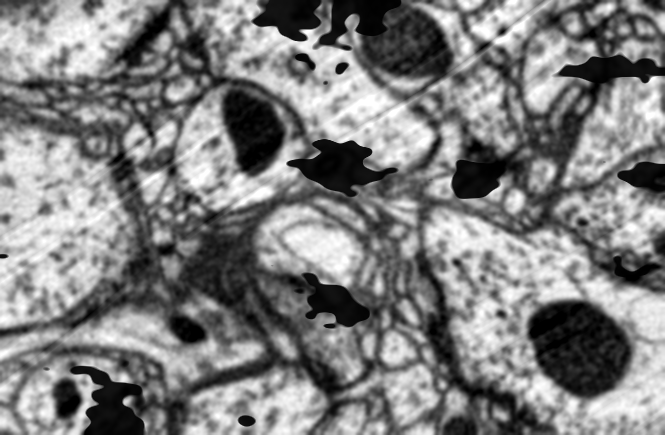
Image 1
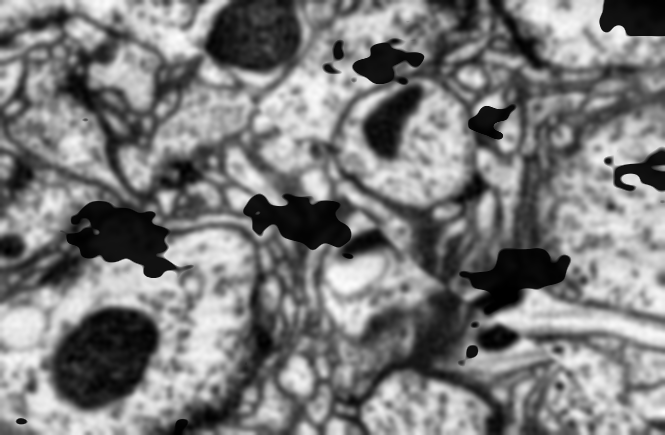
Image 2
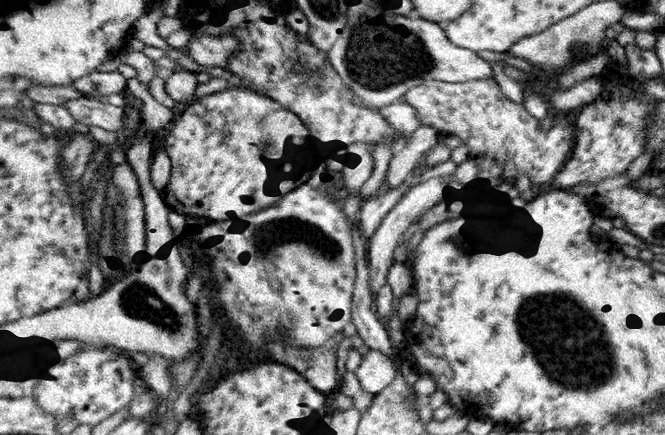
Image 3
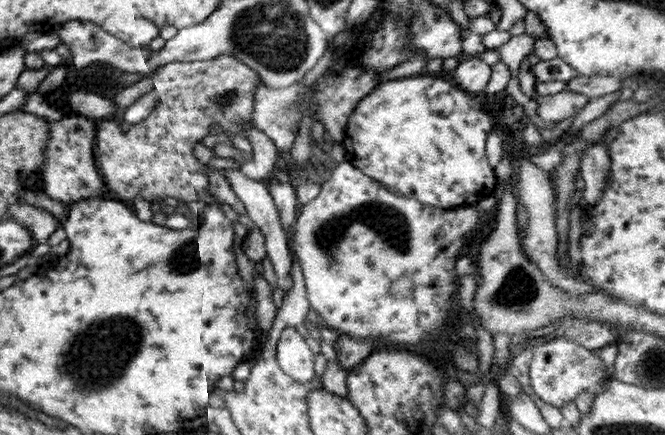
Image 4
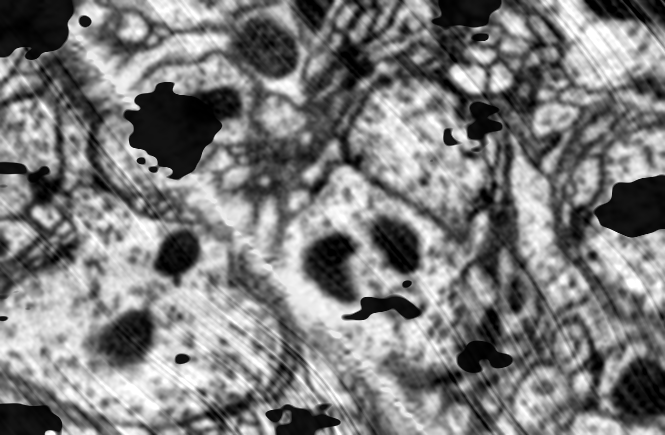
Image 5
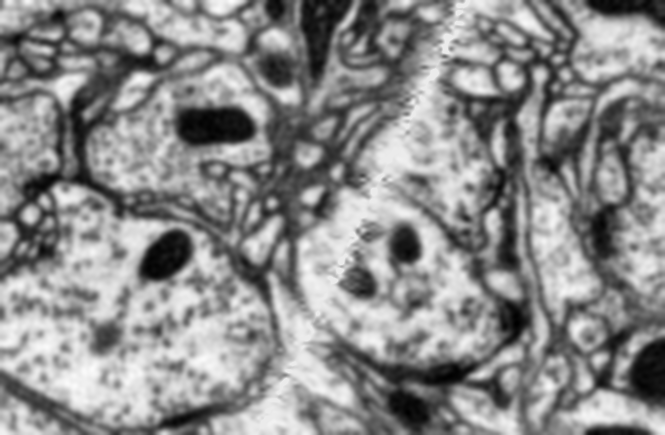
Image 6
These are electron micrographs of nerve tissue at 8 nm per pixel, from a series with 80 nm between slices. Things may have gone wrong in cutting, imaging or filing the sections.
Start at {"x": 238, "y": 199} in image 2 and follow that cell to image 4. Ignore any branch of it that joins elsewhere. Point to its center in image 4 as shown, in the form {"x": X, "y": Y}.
{"x": 259, "y": 204}

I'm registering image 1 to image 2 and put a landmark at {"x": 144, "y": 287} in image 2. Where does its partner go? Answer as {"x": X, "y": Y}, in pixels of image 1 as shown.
{"x": 540, "y": 279}

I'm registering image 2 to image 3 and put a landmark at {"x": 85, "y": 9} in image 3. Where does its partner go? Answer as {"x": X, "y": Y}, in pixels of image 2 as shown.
{"x": 558, "y": 0}

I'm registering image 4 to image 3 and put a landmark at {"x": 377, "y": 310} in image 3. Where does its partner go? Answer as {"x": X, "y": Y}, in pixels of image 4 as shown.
{"x": 280, "y": 289}

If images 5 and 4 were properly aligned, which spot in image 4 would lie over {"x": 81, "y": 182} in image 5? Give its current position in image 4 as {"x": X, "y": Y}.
{"x": 78, "y": 185}

